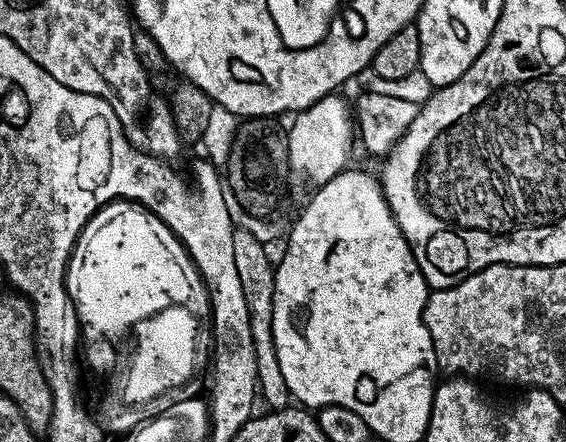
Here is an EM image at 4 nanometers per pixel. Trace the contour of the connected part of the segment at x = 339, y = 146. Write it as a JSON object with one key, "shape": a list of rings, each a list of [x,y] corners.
{"shape":[[[340,94],[324,95],[315,105],[292,116],[293,124],[288,124],[289,165],[310,183],[310,188],[322,187],[331,177],[346,170],[349,154],[355,147],[355,119],[351,107],[340,99]]]}

